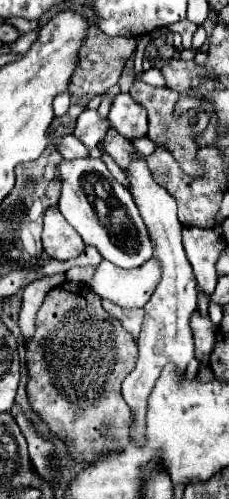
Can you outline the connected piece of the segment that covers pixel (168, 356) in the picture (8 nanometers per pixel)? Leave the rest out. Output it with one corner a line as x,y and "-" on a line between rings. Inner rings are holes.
133,160
131,168
127,170
131,180
131,194
133,200
143,216
143,222
149,230
153,242
153,258
157,258
163,266
163,276
159,286
155,288
151,300
145,306
145,320
143,330
139,336
139,360
135,370
123,382
123,398
133,412
133,428
131,438
137,444
143,442
143,426
145,426
145,412
147,412
147,398
163,370
165,364
173,362
179,370
185,370
189,360
195,356
193,352
193,336
189,328
189,318
197,308
197,290
195,290
195,274
185,256
181,244
181,224
177,220
177,204
167,190
163,190
153,178
147,164
141,160

